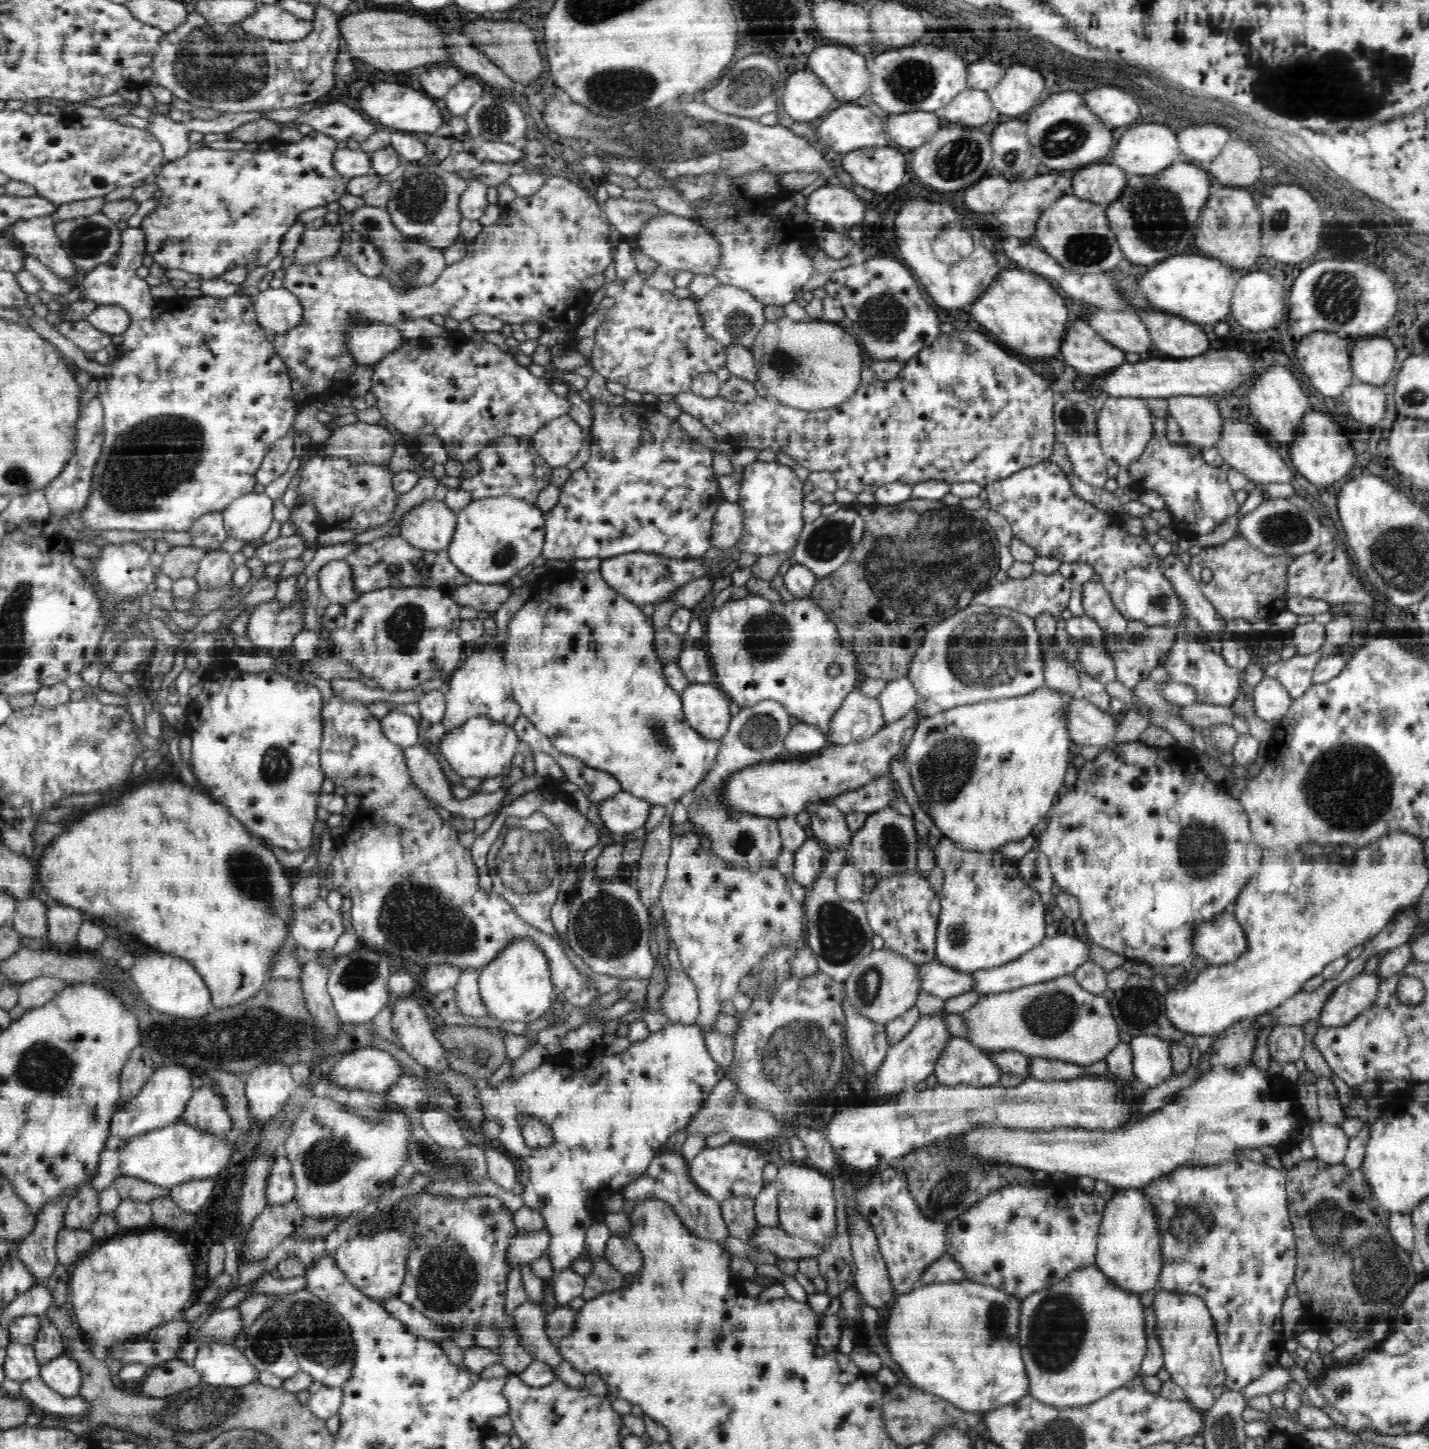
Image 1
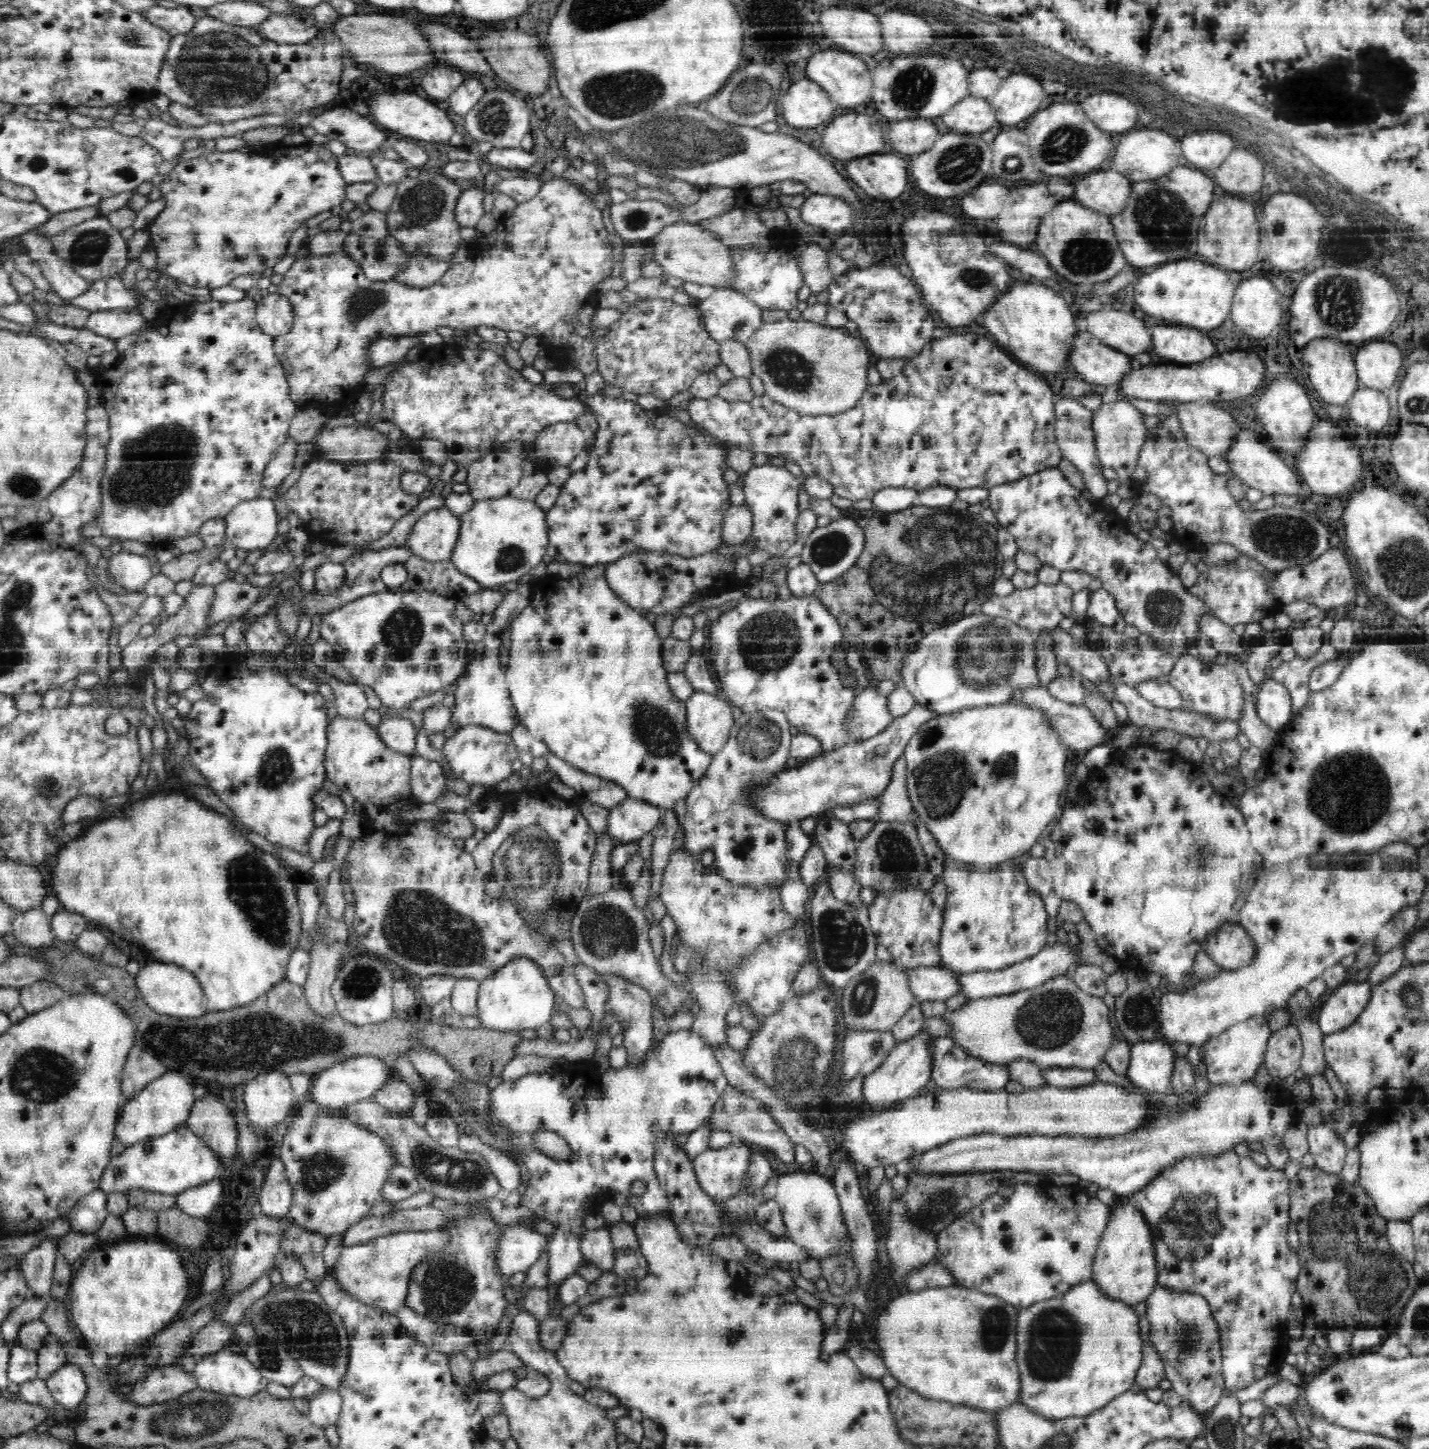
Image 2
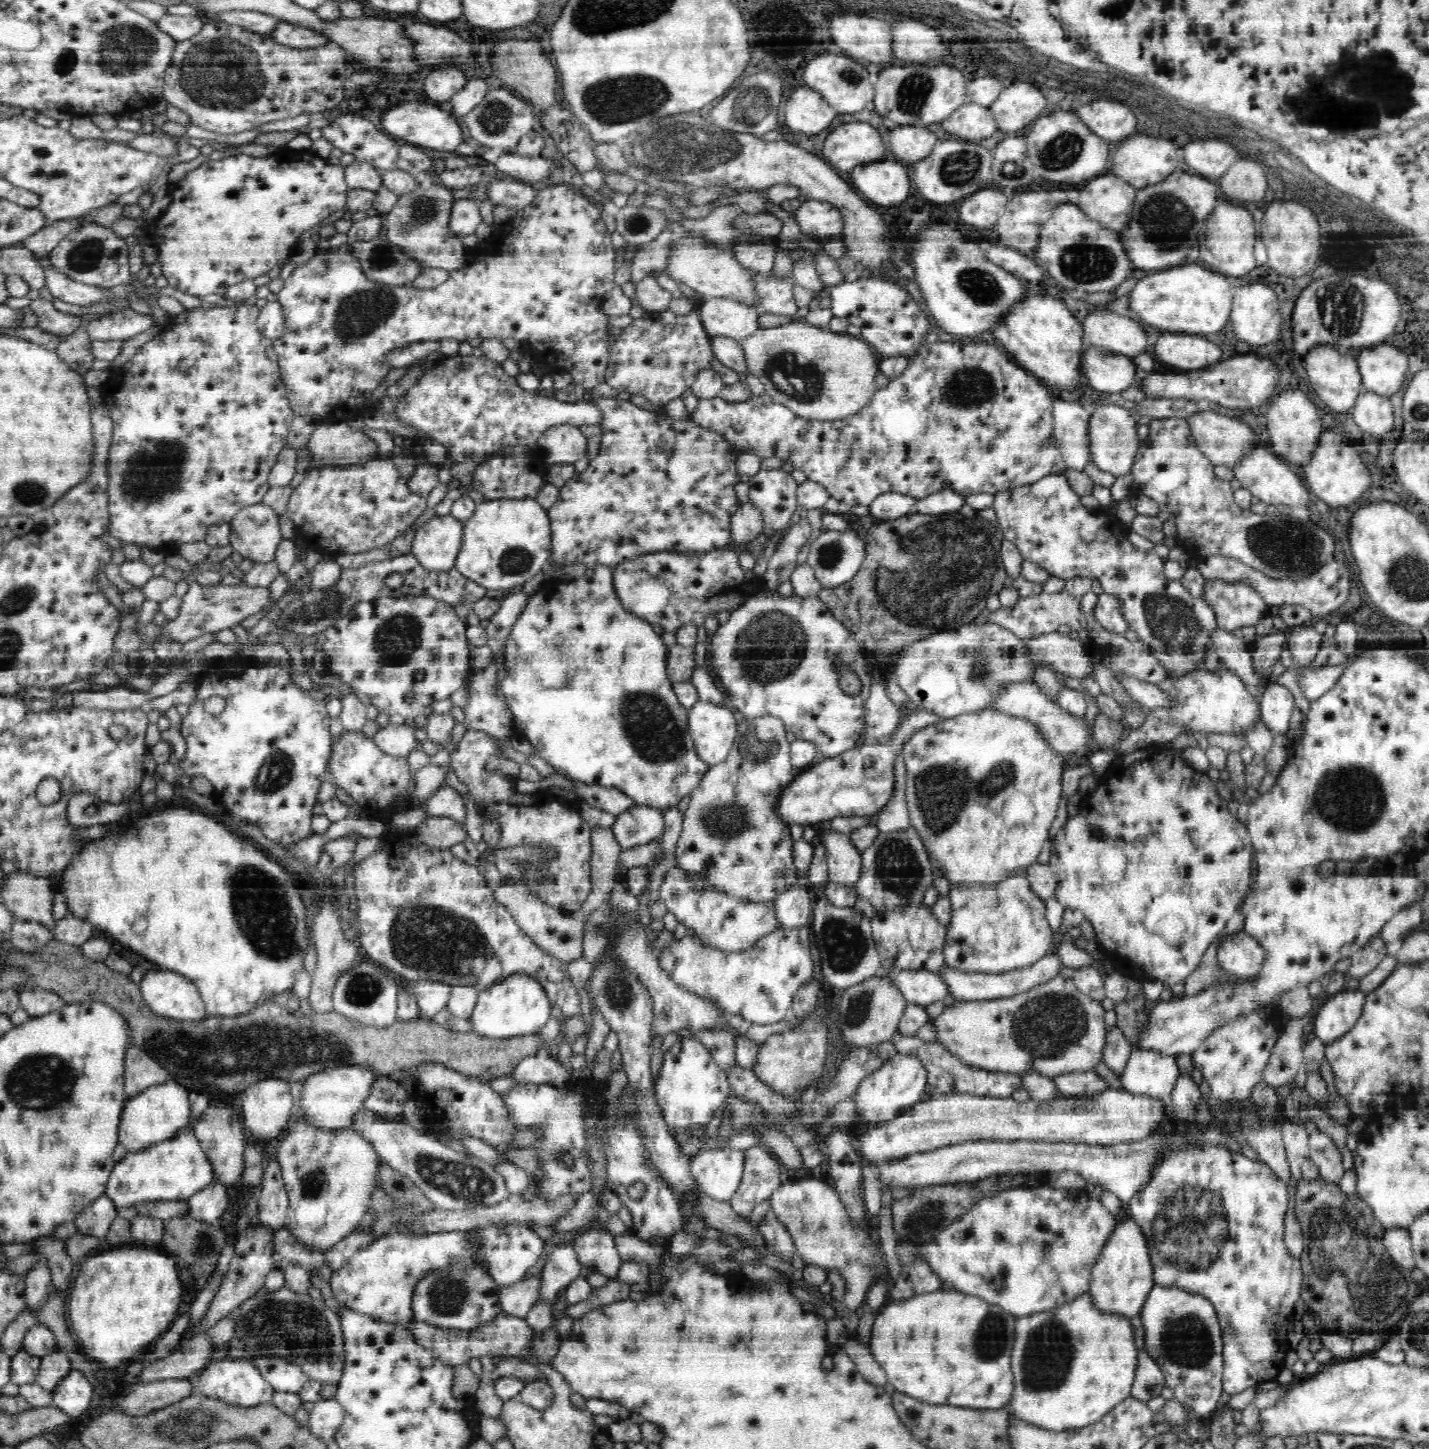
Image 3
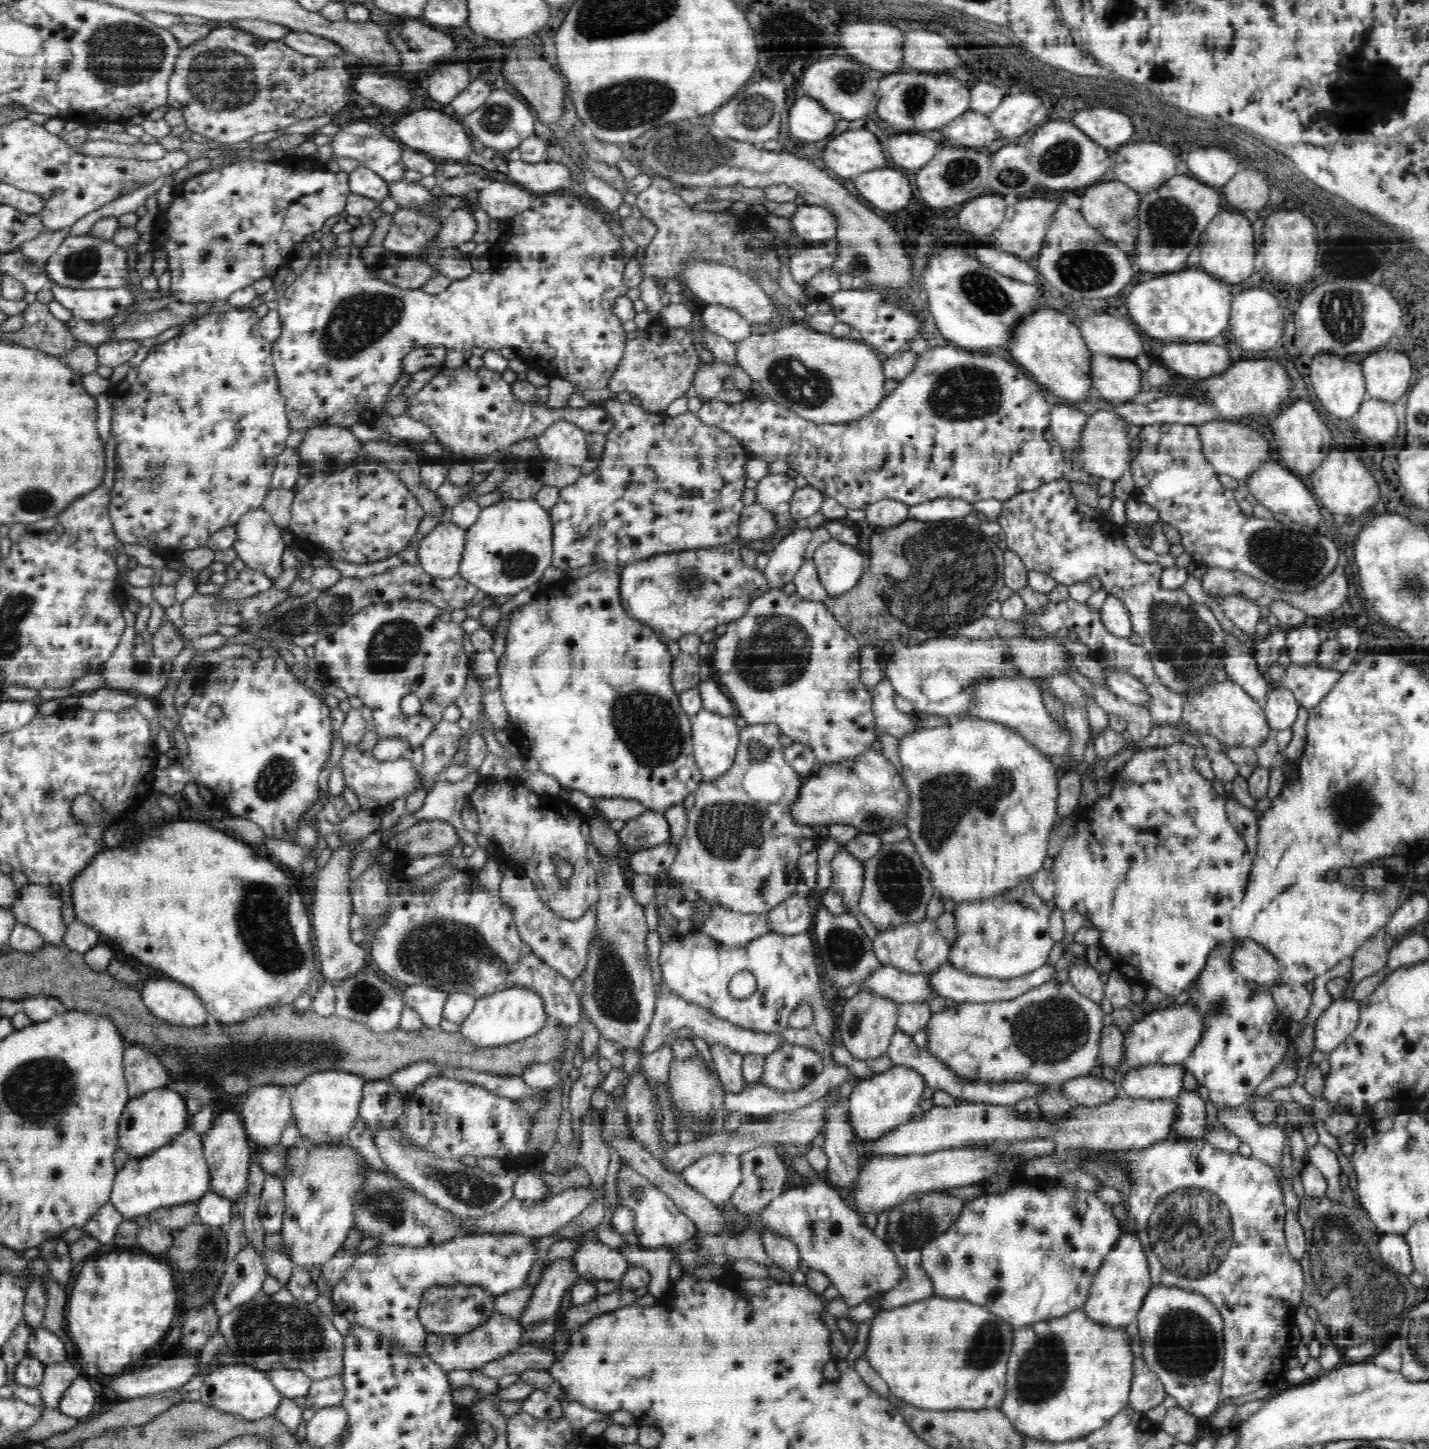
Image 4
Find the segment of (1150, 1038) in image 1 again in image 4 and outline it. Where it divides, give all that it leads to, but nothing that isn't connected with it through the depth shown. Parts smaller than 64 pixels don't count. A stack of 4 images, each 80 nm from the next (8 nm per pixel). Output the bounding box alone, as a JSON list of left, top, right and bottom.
[1122,1066,1184,1100]

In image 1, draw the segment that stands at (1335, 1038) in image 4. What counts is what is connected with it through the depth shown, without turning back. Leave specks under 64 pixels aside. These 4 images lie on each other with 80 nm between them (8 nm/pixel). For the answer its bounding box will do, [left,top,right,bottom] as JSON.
[1319,971,1382,1028]

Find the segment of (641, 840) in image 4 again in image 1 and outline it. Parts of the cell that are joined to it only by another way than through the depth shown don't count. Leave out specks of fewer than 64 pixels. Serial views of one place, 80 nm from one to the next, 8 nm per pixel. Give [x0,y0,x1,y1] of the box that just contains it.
[595,791,652,834]

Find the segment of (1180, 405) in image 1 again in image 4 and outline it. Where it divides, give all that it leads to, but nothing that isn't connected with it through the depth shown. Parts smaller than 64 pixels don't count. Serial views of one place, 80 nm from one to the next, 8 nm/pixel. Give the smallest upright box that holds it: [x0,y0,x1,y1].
[1197,421,1274,481]

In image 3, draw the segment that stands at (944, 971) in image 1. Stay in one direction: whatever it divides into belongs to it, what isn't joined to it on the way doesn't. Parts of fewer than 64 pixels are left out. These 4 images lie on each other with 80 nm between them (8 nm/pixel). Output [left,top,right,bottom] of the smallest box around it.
[882,967,949,1006]

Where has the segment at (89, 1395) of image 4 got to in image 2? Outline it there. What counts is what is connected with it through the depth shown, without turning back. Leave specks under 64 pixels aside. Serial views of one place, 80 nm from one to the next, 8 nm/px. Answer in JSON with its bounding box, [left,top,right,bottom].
[45,1362,88,1415]

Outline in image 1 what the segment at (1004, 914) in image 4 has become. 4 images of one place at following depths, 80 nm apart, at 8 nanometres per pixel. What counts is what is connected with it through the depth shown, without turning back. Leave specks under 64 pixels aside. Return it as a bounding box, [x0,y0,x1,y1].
[935,840,1048,973]

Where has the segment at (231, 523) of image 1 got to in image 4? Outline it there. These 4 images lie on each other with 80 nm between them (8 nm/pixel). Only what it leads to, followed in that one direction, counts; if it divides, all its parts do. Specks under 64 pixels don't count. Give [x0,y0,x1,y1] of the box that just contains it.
[232,507,286,583]

